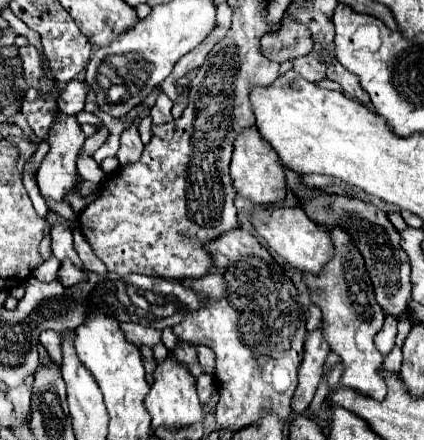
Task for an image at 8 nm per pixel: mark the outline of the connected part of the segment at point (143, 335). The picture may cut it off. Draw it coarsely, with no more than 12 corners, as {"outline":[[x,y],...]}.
{"outline":[[121,323],[127,341],[153,347],[161,343],[159,329]]}

